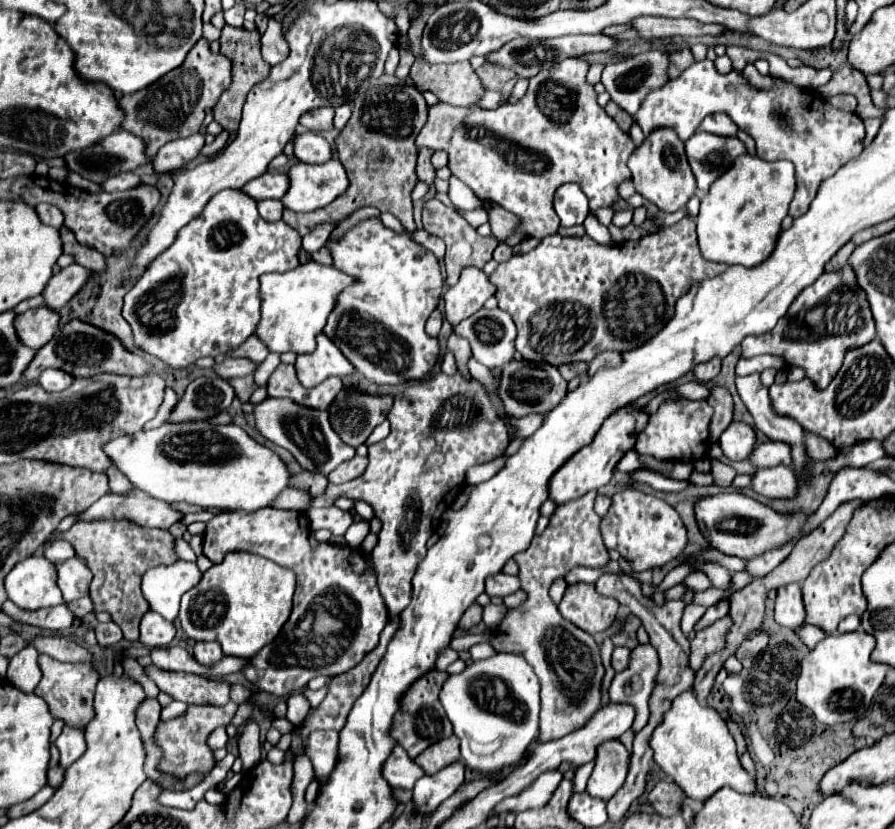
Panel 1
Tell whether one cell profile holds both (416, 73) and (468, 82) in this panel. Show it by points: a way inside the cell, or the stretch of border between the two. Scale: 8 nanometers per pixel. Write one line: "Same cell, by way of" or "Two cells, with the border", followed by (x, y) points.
Same cell, by way of (442, 78)

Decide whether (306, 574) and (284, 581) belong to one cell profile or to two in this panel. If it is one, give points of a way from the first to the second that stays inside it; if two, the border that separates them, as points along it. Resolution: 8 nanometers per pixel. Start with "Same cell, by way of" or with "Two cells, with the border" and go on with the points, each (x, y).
Two cells, with the border (240, 550), (267, 557), (274, 561), (274, 563), (291, 569), (295, 573), (297, 583), (293, 596), (293, 609), (279, 636)

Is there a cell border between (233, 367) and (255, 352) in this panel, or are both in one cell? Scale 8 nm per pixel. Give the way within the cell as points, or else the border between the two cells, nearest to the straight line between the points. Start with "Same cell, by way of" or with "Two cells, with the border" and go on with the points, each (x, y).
Two cells, with the border (227, 356), (233, 358), (246, 358), (258, 364)

